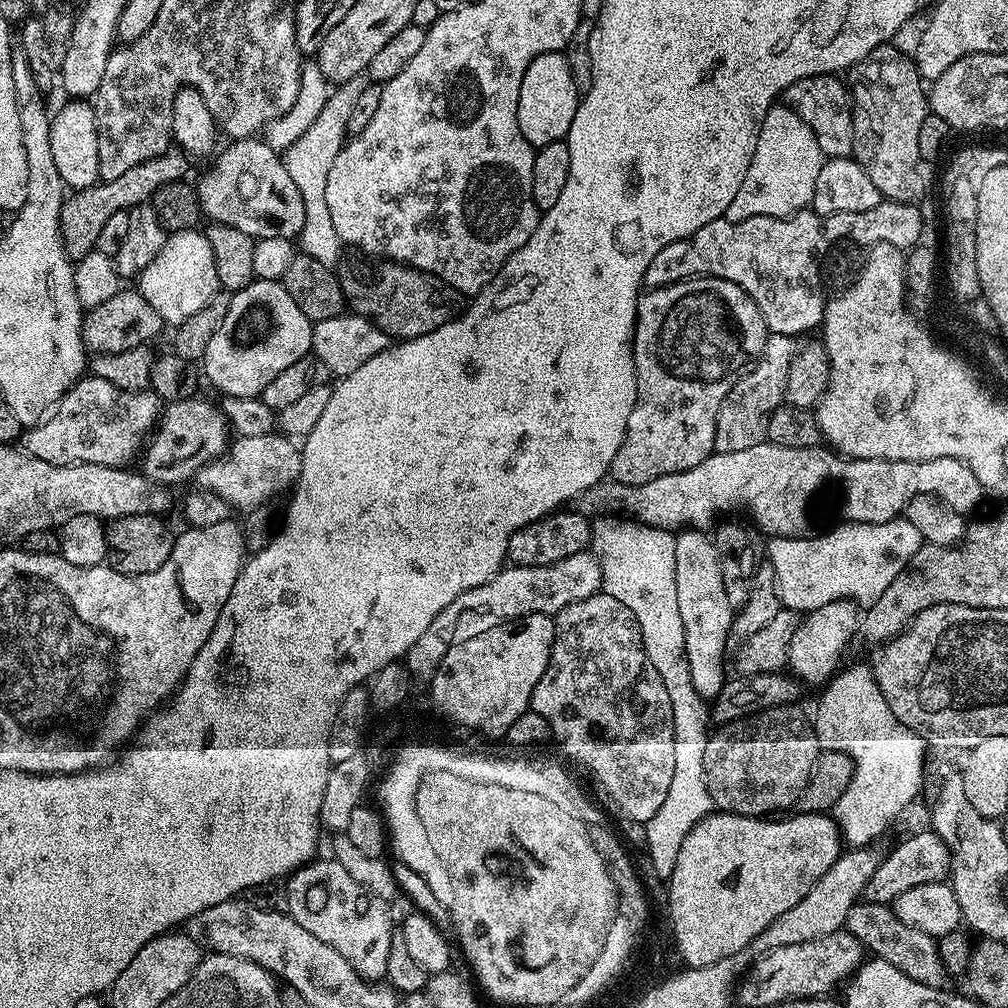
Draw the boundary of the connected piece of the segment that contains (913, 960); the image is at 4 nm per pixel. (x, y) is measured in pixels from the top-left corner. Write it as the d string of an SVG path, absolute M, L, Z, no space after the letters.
M858 902L850 910L844 928L867 950L875 959L890 962L906 978L914 978L914 982L922 982L922 986L931 988L944 988L950 975L944 968L942 958L939 956L937 937L922 934L922 930L914 930L914 926L906 926L902 918L896 916L891 906L887 904L869 904Z

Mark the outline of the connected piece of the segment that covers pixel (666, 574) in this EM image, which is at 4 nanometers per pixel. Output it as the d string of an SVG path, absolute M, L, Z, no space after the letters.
M623 514L597 516L591 521L591 526L590 550L598 558L598 566L602 570L602 590L610 598L618 598L618 602L622 602L622 606L626 606L626 610L630 610L630 614L638 618L644 649L646 654L650 654L654 670L658 670L662 683L666 685L666 694L670 694L670 710L674 710L674 778L662 806L658 806L654 818L648 820L645 830L648 860L658 875L668 878L674 870L674 862L678 862L678 850L682 850L686 834L690 834L692 827L714 808L704 773L706 746L710 735L710 704L700 697L698 690L694 690L694 682L690 680L690 666L686 658L686 630L682 630L682 613L678 611L678 586L674 582L676 536L667 528L655 528Z

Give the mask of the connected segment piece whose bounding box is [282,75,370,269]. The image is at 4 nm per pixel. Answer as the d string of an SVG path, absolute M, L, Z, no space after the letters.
M362 75L339 85L329 95L326 106L322 106L310 130L306 130L306 134L302 134L302 138L290 145L282 156L286 170L290 170L290 178L294 178L294 186L298 186L298 194L302 194L302 206L306 206L306 222L298 237L299 247L300 244L304 247L301 248L303 255L318 258L318 262L330 269L335 269L341 263L342 241L338 230L334 230L334 222L330 222L330 210L326 206L326 177L330 174L330 166L334 166L334 158L338 158L340 149L346 143L347 122L353 112L354 102L369 84L367 75Z

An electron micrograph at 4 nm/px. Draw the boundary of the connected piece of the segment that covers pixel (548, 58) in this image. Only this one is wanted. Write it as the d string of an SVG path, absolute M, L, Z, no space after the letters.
M551 52L534 58L522 78L522 90L518 90L518 130L522 130L522 138L526 138L533 149L545 148L550 142L564 140L574 122L580 101L564 52Z

